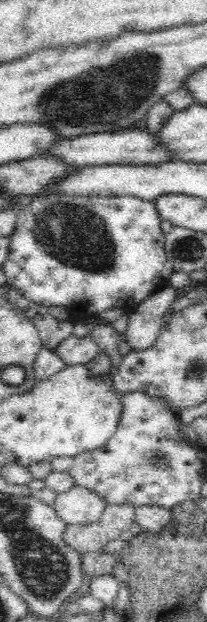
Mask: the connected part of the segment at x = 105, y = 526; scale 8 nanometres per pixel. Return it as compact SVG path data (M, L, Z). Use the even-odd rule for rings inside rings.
M107 504L99 521L81 527L66 525L62 539L79 555L99 552L107 542L117 539L121 532L130 529L135 518L134 512L135 507L131 505Z

